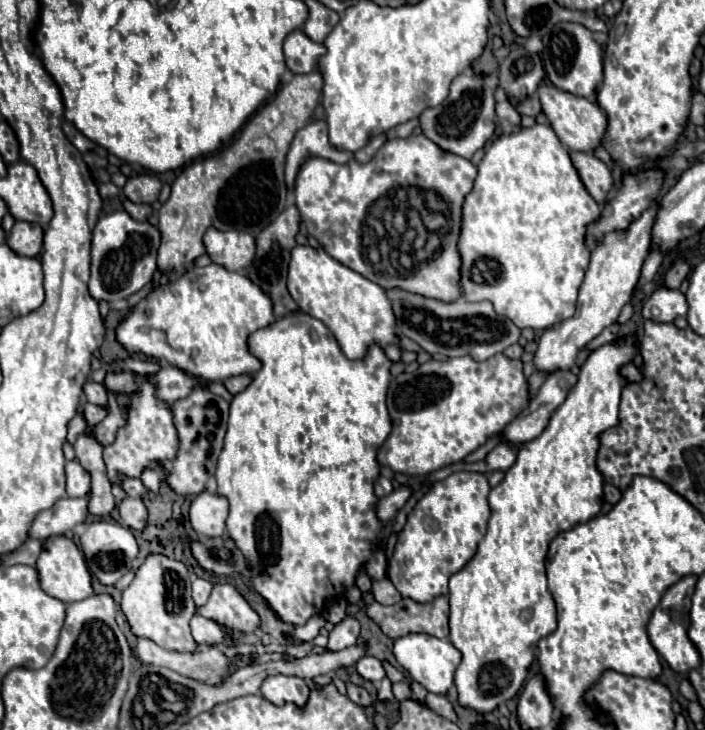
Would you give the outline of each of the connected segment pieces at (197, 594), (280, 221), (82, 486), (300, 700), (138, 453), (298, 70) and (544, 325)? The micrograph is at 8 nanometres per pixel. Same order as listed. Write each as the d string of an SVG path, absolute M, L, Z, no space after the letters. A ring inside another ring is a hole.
M195 578L193 580L193 600L197 606L203 606L209 600L209 594L213 590L213 584L205 578Z
M287 206L267 228L263 228L257 238L255 238L255 258L253 258L253 268L245 270L245 276L253 280L273 302L273 314L275 316L285 316L293 310L297 310L295 300L289 296L285 280L287 280L287 262L291 248L295 246L295 236L299 232L299 212L295 206Z
M67 462L65 466L67 472L67 496L69 498L83 498L91 490L91 476L89 472L77 462Z
M275 674L275 676L267 676L263 680L261 694L277 706L287 704L287 702L293 702L297 706L305 706L307 698L309 698L309 686L303 678Z
M143 384L139 394L131 396L131 406L127 412L127 428L121 428L117 434L117 440L111 446L103 448L103 460L107 464L107 476L111 482L119 484L123 476L139 478L139 474L147 466L157 468L155 452L177 444L177 432L171 418L173 416L169 406L155 398L155 386Z
M293 30L283 44L287 68L293 74L307 74L317 70L317 60L325 54L325 46L313 42L303 30Z
M535 124L531 128L521 128L515 134L509 136L499 136L493 140L493 144L485 150L483 160L477 166L479 174L475 178L473 190L465 196L463 200L463 220L461 220L461 234L457 240L457 252L461 256L461 288L463 288L463 298L469 302L479 302L479 300L489 300L495 308L497 314L503 314L513 320L519 328L531 328L531 330L547 330L555 324L559 324L565 318L571 318L575 314L575 302L577 302L577 290L583 282L583 276L589 268L589 256L591 250L585 246L585 226L595 222L601 214L601 206L589 196L585 190L583 182L579 180L577 170L571 164L569 152L561 146L557 140L555 132L551 130L549 124Z

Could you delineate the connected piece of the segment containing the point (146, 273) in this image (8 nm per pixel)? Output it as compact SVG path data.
M111 212L97 220L91 242L91 282L89 292L95 300L117 302L141 290L157 270L157 248L161 236L149 222L137 222L127 212Z

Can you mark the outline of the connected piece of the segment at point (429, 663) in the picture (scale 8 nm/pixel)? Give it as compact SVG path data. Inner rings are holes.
M409 634L397 638L393 644L393 654L413 680L435 694L445 694L453 686L453 674L461 662L461 652L447 638L441 640L429 634Z

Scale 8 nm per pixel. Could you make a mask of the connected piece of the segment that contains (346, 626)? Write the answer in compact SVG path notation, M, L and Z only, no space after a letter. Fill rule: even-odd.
M353 616L343 618L339 624L333 626L333 630L329 632L329 644L327 650L345 650L349 646L355 646L357 638L359 638L359 622Z

